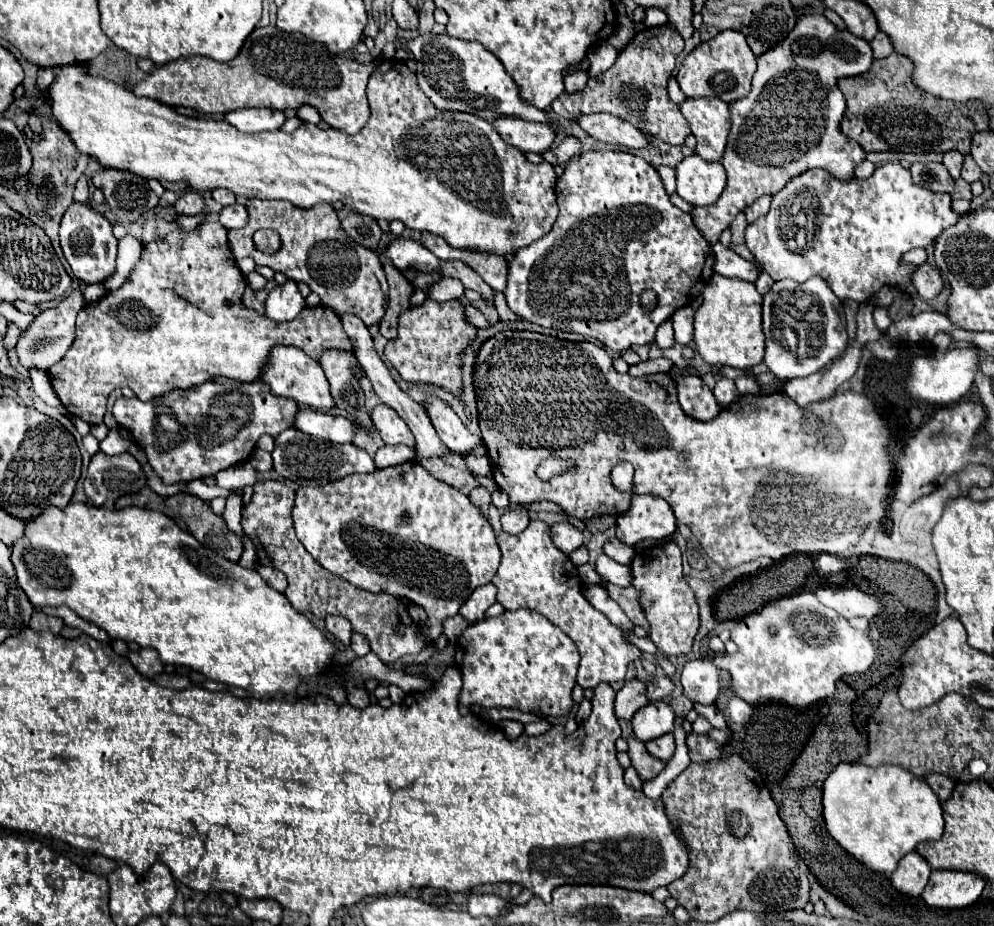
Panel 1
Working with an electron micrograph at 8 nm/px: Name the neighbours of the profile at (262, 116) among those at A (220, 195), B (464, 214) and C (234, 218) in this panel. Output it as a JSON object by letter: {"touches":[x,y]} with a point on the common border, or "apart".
{"A":"apart","B":{"touches":[247,132]},"C":"apart"}

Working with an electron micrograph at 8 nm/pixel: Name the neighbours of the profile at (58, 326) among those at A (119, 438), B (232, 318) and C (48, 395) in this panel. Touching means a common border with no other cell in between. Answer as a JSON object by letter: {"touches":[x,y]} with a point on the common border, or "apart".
{"A":"apart","B":{"touches":[71,343]},"C":{"touches":[38,369]}}

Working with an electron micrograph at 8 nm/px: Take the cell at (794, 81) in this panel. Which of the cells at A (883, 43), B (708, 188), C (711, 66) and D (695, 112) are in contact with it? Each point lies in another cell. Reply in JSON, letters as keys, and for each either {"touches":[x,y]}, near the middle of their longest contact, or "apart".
{"A":{"touches":[872,51]},"B":{"touches":[723,189]},"C":{"touches":[750,83]},"D":{"touches":[728,132]}}

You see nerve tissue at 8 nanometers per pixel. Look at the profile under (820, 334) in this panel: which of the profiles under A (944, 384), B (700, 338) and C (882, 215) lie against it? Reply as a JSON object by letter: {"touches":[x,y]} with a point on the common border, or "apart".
{"A":"apart","B":{"touches":[762,328]},"C":{"touches":[810,278]}}

